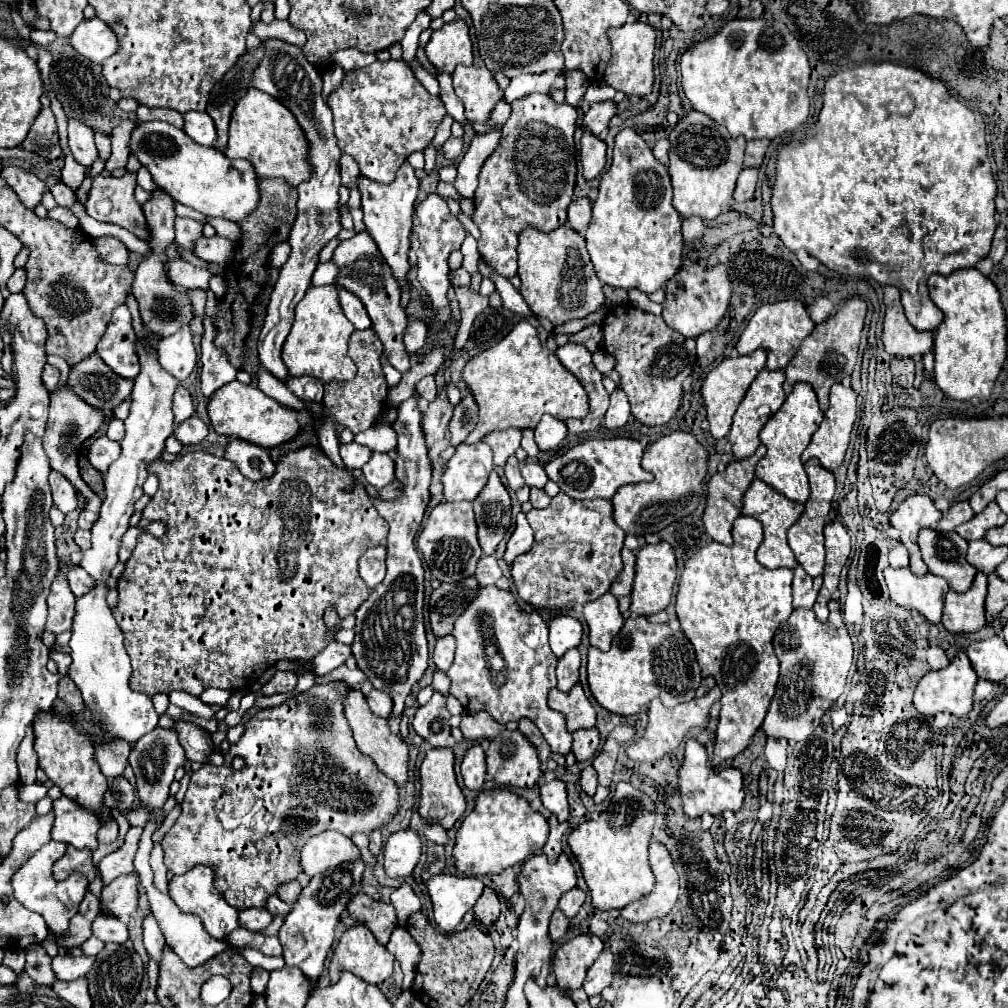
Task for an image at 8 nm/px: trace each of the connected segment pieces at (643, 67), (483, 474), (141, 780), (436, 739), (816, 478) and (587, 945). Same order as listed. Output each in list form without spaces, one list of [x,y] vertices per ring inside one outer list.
[[[627,22],[619,28],[611,28],[607,30],[607,36],[611,40],[613,52],[611,52],[611,60],[607,64],[605,70],[605,82],[609,86],[613,86],[615,90],[625,92],[627,96],[647,96],[653,90],[653,82],[655,82],[655,72],[653,72],[653,58],[655,58],[655,38],[657,32],[653,26],[645,24],[645,22]]]
[[[479,440],[475,444],[459,444],[453,458],[447,462],[445,474],[441,476],[445,486],[445,500],[475,500],[477,494],[485,488],[491,470],[493,456],[485,442]]]
[[[155,728],[153,732],[149,732],[147,736],[135,742],[131,756],[129,756],[129,764],[137,778],[137,796],[139,796],[141,806],[151,806],[153,810],[161,810],[169,798],[169,786],[173,782],[175,770],[181,764],[185,764],[185,750],[179,744],[175,730]]]
[[[435,692],[425,706],[419,706],[411,722],[415,732],[435,748],[449,746],[451,742],[451,726],[449,726],[451,712],[447,710],[445,700],[447,698],[441,692]]]
[[[809,460],[805,464],[807,476],[809,476],[809,484],[811,484],[811,498],[805,504],[805,512],[803,516],[797,520],[797,524],[793,524],[789,528],[789,546],[797,558],[797,562],[805,568],[807,574],[811,576],[821,576],[823,568],[825,568],[825,544],[823,544],[823,528],[827,524],[827,514],[831,510],[831,500],[835,494],[835,476],[833,472],[827,472],[827,468],[823,468],[819,464],[819,460]]]
[[[581,934],[557,948],[553,958],[553,972],[557,984],[569,990],[581,988],[587,976],[587,968],[597,960],[603,950],[603,942],[595,934]]]

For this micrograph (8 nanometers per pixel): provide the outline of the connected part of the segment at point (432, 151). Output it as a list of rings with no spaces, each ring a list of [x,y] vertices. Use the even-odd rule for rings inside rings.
[[[429,144],[429,146],[427,146],[425,150],[423,150],[423,154],[425,159],[425,166],[423,170],[425,173],[428,174],[435,167],[436,157],[437,157],[437,148],[435,148],[433,144]]]

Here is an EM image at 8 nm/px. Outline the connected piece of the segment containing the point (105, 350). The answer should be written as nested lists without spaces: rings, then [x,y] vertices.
[[[121,304],[119,308],[115,308],[105,334],[97,344],[97,354],[115,374],[123,378],[135,378],[139,374],[135,340],[137,338],[131,326],[131,314],[127,306]]]

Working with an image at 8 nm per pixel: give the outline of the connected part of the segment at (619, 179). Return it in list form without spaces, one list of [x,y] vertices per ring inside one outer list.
[[[633,128],[621,130],[615,136],[613,164],[601,176],[599,196],[593,202],[593,220],[585,234],[591,262],[603,284],[625,288],[625,290],[637,288],[645,294],[651,294],[659,290],[679,270],[681,260],[683,260],[681,216],[671,206],[671,198],[673,198],[673,188],[671,188],[671,178],[669,178],[667,168],[653,156],[651,148]]]

